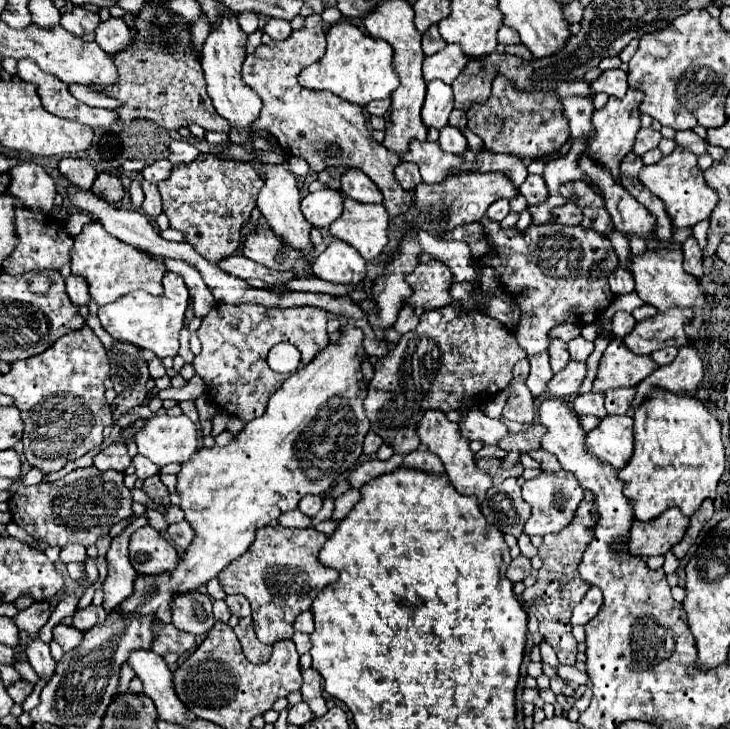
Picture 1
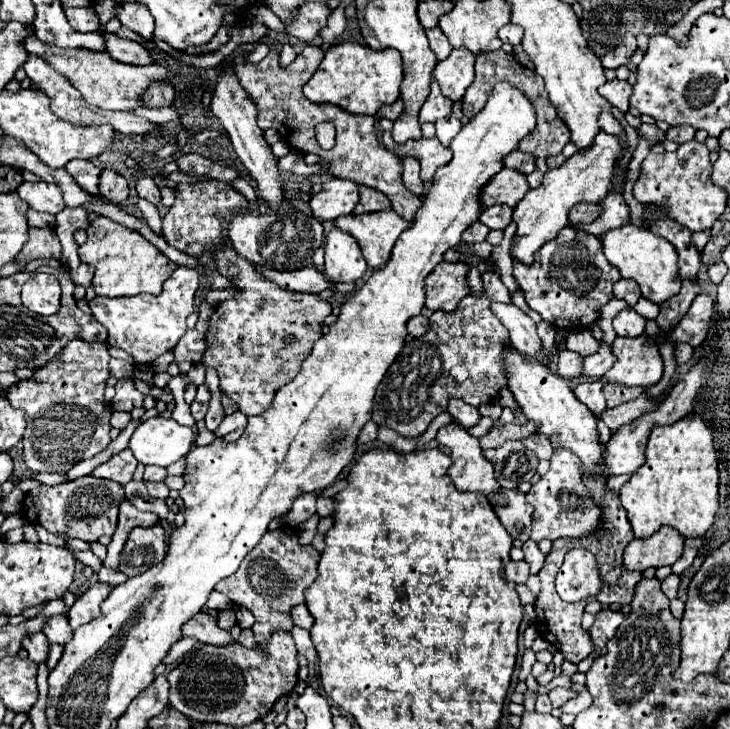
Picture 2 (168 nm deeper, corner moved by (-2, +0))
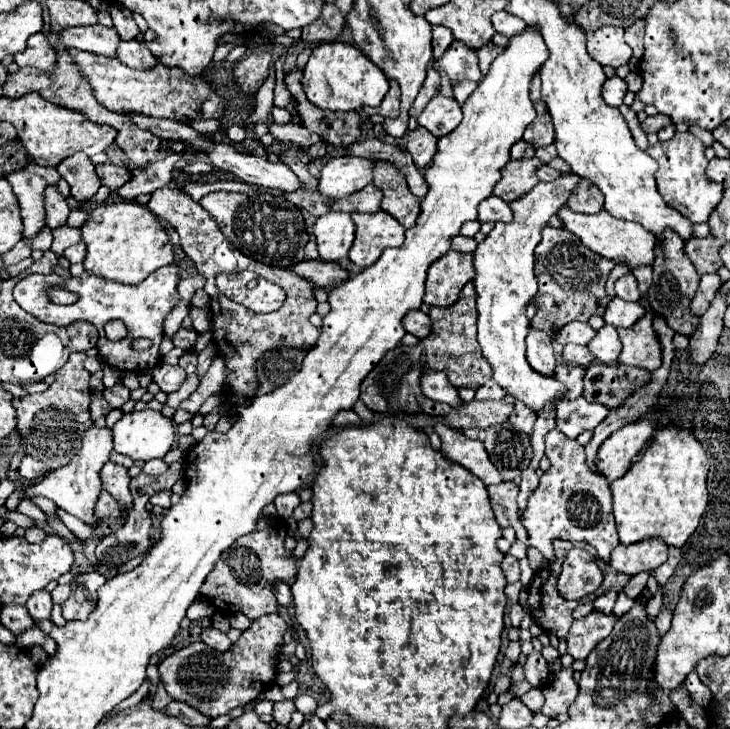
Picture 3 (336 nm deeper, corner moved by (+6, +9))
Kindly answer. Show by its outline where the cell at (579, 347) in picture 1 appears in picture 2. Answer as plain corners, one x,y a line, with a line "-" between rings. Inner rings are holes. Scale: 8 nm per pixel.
583,329
583,331
573,331
567,337
565,347
579,353
579,355
583,355
583,357
587,357
587,355
593,355
601,347
601,343
591,335
589,329

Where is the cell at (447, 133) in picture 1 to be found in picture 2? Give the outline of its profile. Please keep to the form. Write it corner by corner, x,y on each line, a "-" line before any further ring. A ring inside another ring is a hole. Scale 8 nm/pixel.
445,117
445,119
439,119
435,121
435,127
437,127
437,139
449,147
451,139
461,131
461,121
455,119
455,117

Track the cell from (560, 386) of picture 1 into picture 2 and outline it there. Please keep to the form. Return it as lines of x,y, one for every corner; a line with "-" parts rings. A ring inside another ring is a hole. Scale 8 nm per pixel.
601,345
601,349
595,355
589,355
583,359
583,371
581,377
583,379
599,379
607,373
607,369
611,369
611,365
615,363
613,353
607,345

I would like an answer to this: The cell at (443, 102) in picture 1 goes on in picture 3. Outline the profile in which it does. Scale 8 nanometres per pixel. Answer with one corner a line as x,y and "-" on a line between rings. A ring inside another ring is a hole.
431,68
431,70
427,72
427,78
425,78
425,82
423,82
423,86
421,86
421,90
419,90
419,94
417,94
417,98
415,98
409,114
411,114
411,116
419,116
421,110
423,110
423,106
427,106
429,98
431,98
435,92
439,92
439,72

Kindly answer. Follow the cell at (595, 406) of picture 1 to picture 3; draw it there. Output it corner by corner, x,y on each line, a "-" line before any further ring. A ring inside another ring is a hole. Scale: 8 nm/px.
559,364
555,368
555,378
559,382
565,384
565,398
573,400
579,398
583,394
583,374
585,368
583,366
567,366
567,364

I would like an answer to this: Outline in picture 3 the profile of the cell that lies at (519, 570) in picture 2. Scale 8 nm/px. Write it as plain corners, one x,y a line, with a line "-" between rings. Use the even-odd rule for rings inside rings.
505,556
503,562
501,562
501,568
503,568
503,574
505,574
505,578
507,578
509,584
519,580
519,562
517,562
517,558

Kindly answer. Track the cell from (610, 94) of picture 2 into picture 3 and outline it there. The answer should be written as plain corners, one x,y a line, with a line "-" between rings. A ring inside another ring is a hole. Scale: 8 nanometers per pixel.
613,76
603,84
603,100
609,106
621,106
625,92
627,92
627,84
619,76

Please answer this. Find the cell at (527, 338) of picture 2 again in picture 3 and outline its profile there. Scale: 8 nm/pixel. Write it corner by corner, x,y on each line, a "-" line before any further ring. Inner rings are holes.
529,328
529,346
527,346
527,362
531,368
543,376
553,376
553,370
557,366
551,338
543,334
541,330

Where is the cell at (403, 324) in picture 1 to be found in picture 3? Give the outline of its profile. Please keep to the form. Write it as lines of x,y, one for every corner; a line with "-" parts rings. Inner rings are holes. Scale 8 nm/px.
411,310
411,312
407,312
405,318
403,318
403,326
405,326
405,330
407,330
409,334
413,334
413,336
417,336
417,338
421,338
421,340
431,334
431,320
429,320
429,316
427,316
425,312
421,312
421,310

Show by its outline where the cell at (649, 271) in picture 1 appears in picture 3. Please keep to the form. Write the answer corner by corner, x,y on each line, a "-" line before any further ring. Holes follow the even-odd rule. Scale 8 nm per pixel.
563,206
557,216
565,230
573,232
583,246
601,254
603,258
611,258
617,264
625,264
631,270
637,266
651,266
651,262
655,260
655,236
635,222
617,220
605,210
601,210
599,214
575,214
569,206

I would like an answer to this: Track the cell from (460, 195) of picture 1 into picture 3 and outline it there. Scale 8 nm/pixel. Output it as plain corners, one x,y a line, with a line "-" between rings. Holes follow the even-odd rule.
527,158
527,160
511,160
503,168
503,178
495,186
493,194
503,198
505,202
513,202
527,192
539,182
537,178
537,168
541,168
543,162
539,158

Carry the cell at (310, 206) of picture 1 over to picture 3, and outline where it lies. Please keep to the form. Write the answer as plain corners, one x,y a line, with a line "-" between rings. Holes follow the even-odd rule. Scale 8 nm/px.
339,156
331,158
319,178
319,194
325,198
345,198
373,182
373,158
361,156

